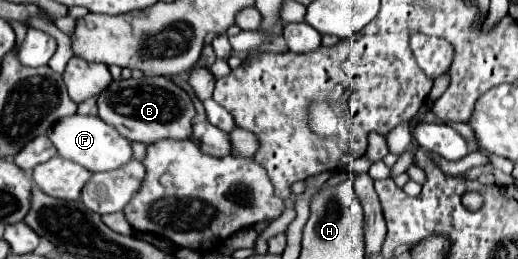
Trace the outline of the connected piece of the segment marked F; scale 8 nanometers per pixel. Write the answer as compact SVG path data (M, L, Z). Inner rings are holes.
M69 116L61 118L53 130L47 132L49 138L53 138L53 144L57 146L57 152L61 158L67 158L71 162L79 162L89 172L107 172L123 168L133 158L133 148L127 138L117 134L113 126L103 122L99 116Z

